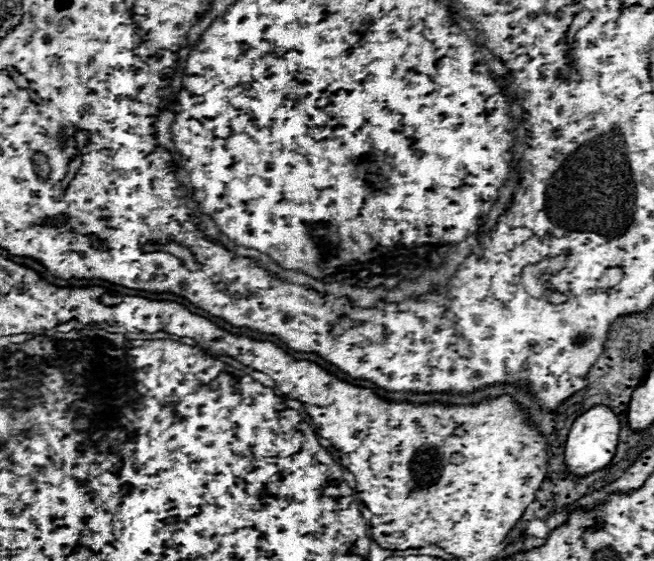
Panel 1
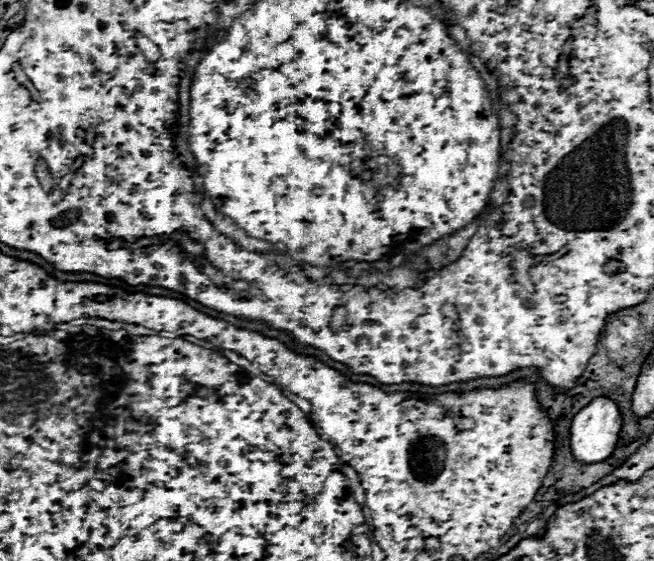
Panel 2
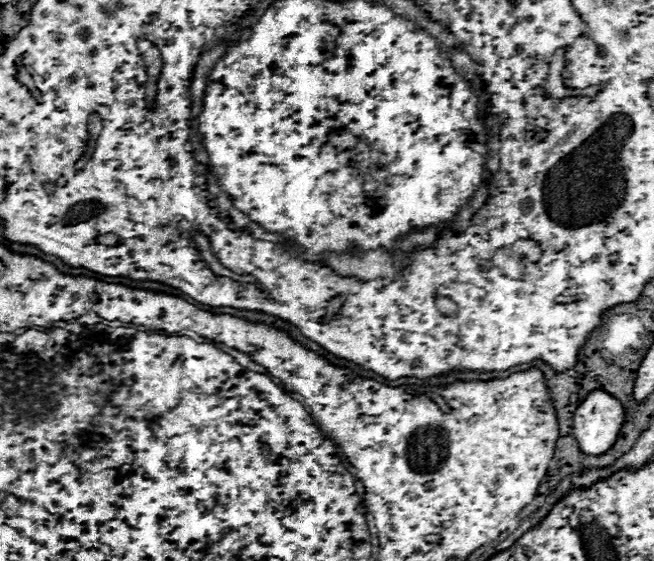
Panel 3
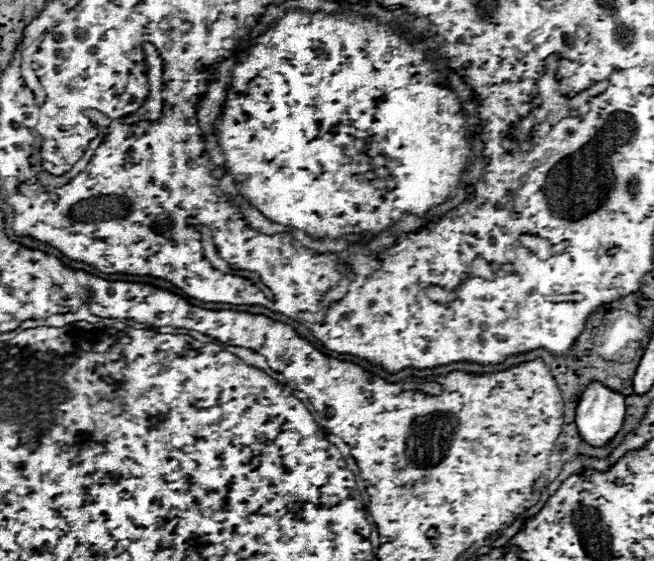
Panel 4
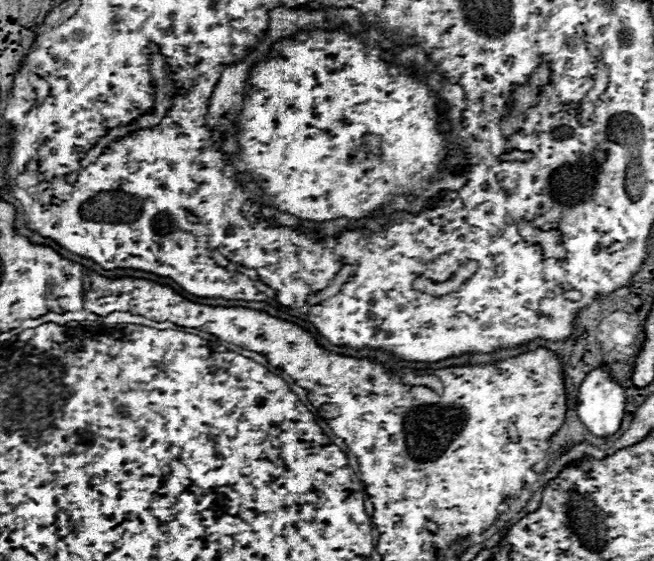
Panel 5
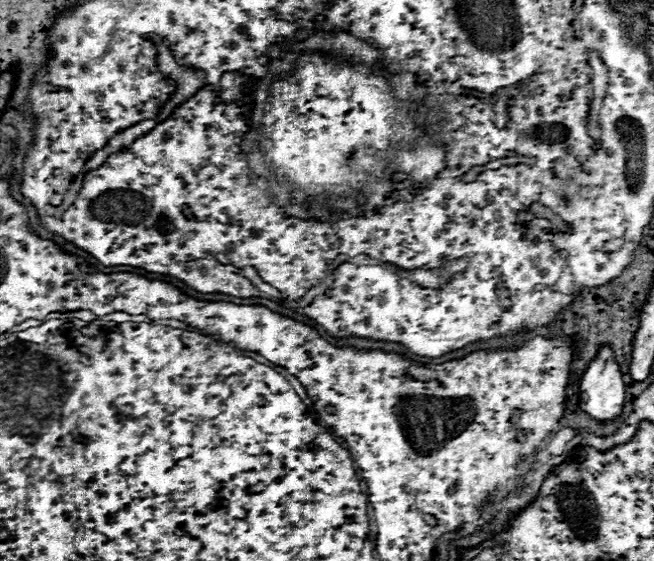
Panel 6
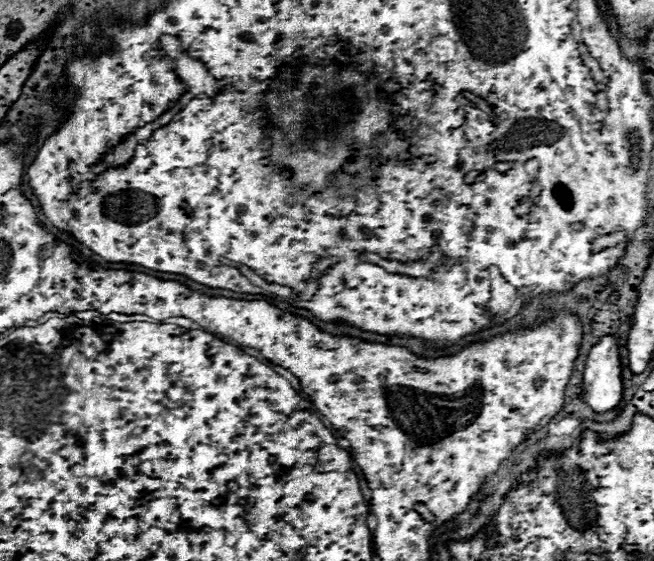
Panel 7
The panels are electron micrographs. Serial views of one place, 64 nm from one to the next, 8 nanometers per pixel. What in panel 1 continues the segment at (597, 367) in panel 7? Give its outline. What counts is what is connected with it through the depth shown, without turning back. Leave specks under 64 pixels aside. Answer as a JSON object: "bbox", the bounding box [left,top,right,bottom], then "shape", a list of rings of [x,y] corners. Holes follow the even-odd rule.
{"bbox":[564,406,620,478],"shape":[[[596,406],[592,410],[584,412],[580,418],[576,418],[570,428],[570,434],[566,438],[566,446],[564,446],[566,472],[576,478],[582,478],[582,476],[590,476],[590,474],[606,468],[616,454],[618,432],[620,432],[618,416],[604,406]]]}

